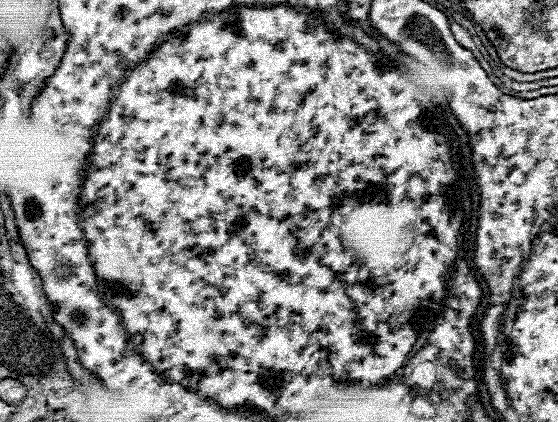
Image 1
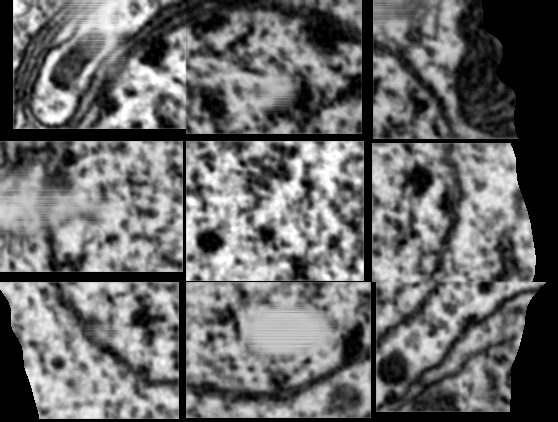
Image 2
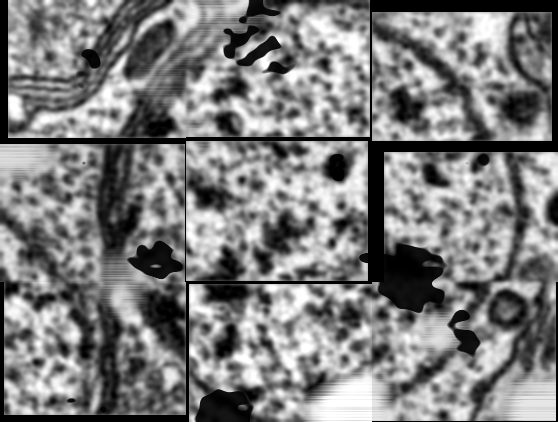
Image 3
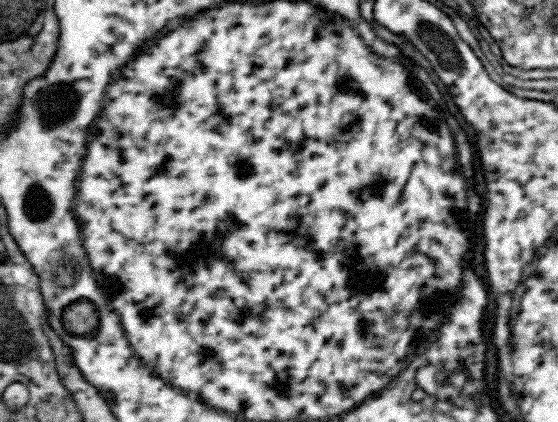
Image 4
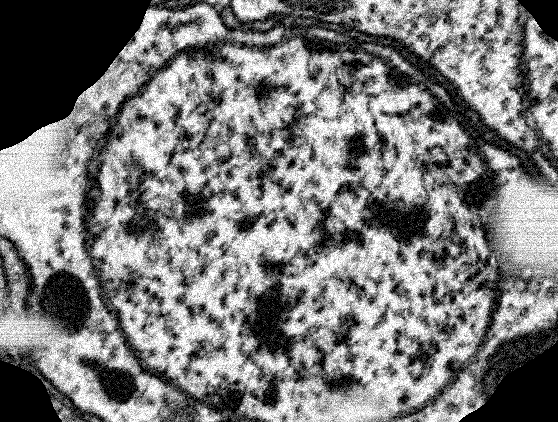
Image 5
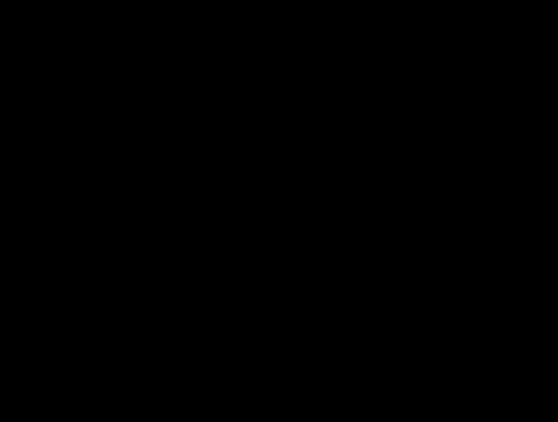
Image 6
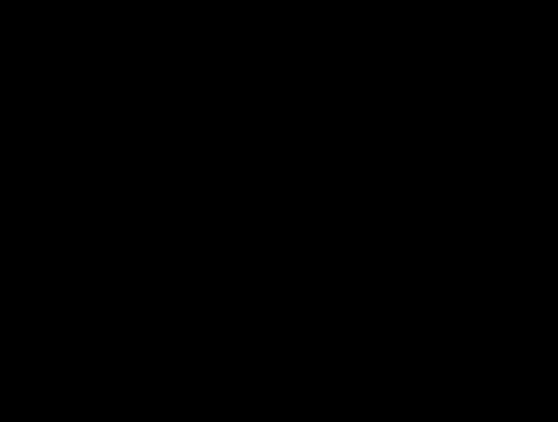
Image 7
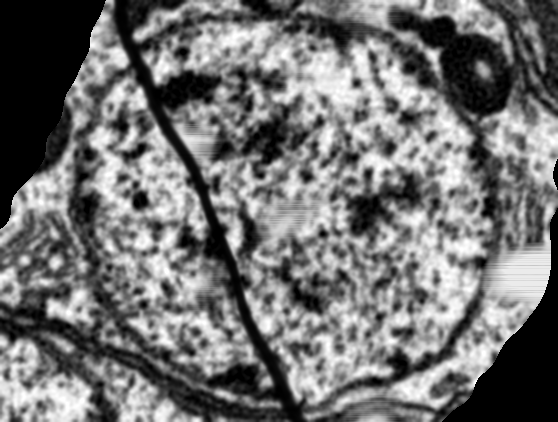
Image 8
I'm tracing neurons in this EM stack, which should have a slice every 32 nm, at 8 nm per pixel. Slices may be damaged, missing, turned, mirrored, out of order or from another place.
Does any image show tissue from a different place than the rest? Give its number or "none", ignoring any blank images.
none

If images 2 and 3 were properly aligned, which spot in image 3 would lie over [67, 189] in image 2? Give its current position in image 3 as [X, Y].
[268, 29]

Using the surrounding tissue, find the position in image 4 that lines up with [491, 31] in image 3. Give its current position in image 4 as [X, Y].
[81, 24]

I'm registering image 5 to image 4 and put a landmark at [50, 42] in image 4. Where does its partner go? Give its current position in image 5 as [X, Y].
[17, 259]

